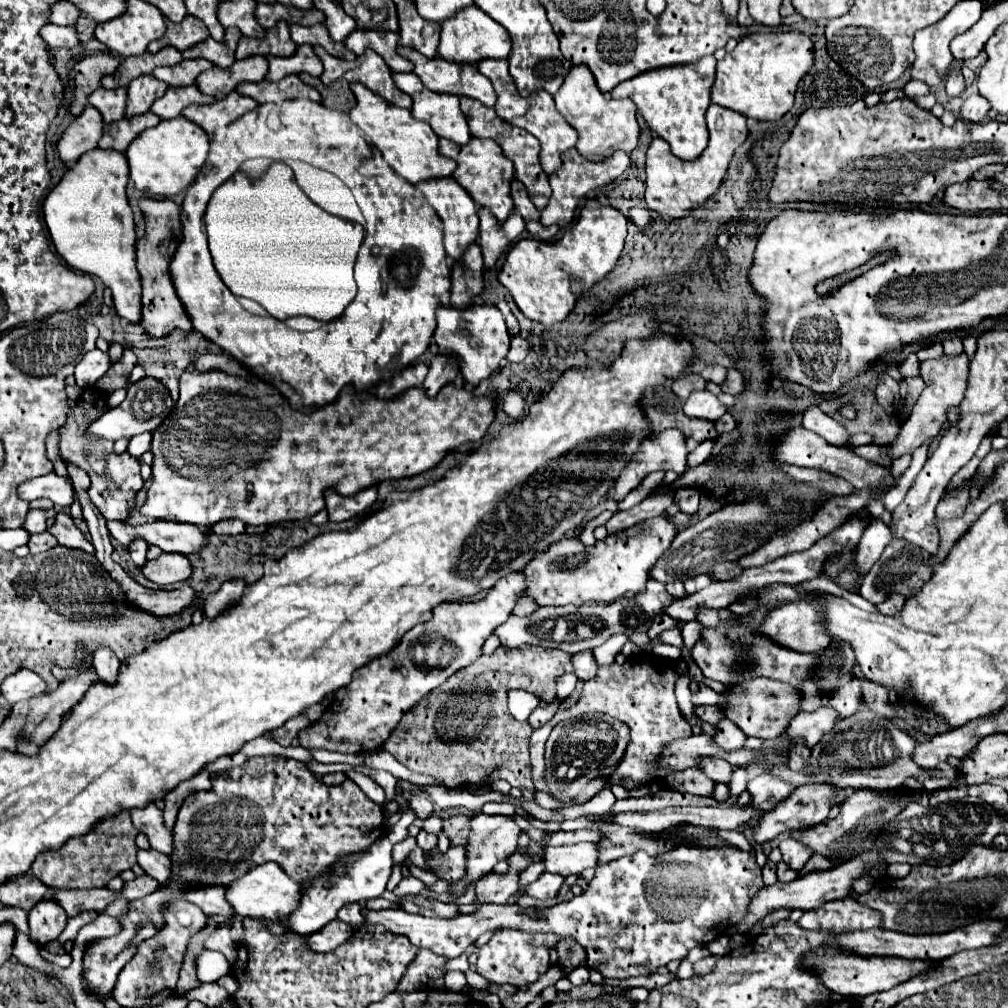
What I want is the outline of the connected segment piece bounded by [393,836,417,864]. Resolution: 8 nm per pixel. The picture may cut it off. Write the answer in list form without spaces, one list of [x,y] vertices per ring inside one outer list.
[[[407,836],[403,842],[395,844],[395,848],[393,848],[393,860],[395,860],[397,864],[403,862],[415,846],[417,846],[417,844],[415,844],[415,838],[413,838],[413,836]]]

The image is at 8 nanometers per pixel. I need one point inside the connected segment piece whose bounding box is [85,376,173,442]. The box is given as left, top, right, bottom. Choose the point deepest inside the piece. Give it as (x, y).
(152, 402)

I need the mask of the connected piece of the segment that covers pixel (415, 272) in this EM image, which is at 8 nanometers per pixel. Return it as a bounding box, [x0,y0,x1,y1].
[171,100,451,409]

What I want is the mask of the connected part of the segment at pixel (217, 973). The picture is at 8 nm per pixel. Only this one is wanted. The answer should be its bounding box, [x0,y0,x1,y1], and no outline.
[197,950,227,984]

